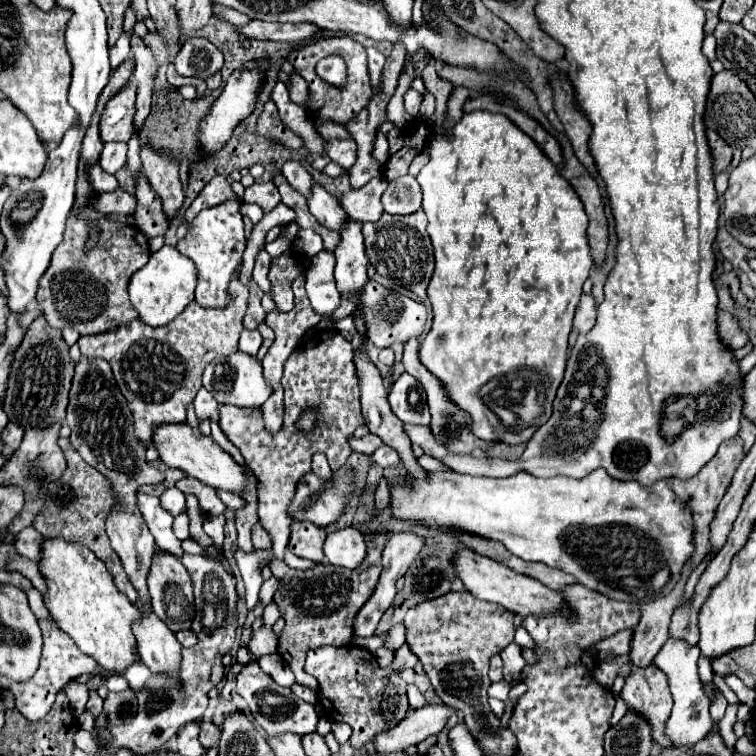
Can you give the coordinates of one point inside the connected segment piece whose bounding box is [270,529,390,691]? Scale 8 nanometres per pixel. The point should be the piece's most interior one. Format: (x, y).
(319, 605)

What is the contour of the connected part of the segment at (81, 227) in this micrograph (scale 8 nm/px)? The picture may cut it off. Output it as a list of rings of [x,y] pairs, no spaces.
[[[68,217],[62,243],[56,247],[50,267],[40,279],[36,301],[46,315],[46,321],[54,329],[72,327],[80,335],[114,331],[120,325],[138,319],[130,297],[130,277],[142,269],[150,259],[148,239],[134,227],[112,223],[108,219],[96,219],[100,227],[100,241],[92,251],[84,251],[84,239],[88,237],[88,219]]]

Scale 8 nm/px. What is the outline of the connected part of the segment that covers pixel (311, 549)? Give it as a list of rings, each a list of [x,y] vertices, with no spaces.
[[[294,521],[292,523],[292,535],[290,535],[290,545],[288,549],[302,557],[302,559],[312,559],[312,561],[322,561],[322,543],[326,539],[326,531],[316,527],[310,521]]]

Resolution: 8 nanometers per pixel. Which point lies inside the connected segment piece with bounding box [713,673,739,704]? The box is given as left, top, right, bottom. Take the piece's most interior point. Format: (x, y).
(727, 692)

